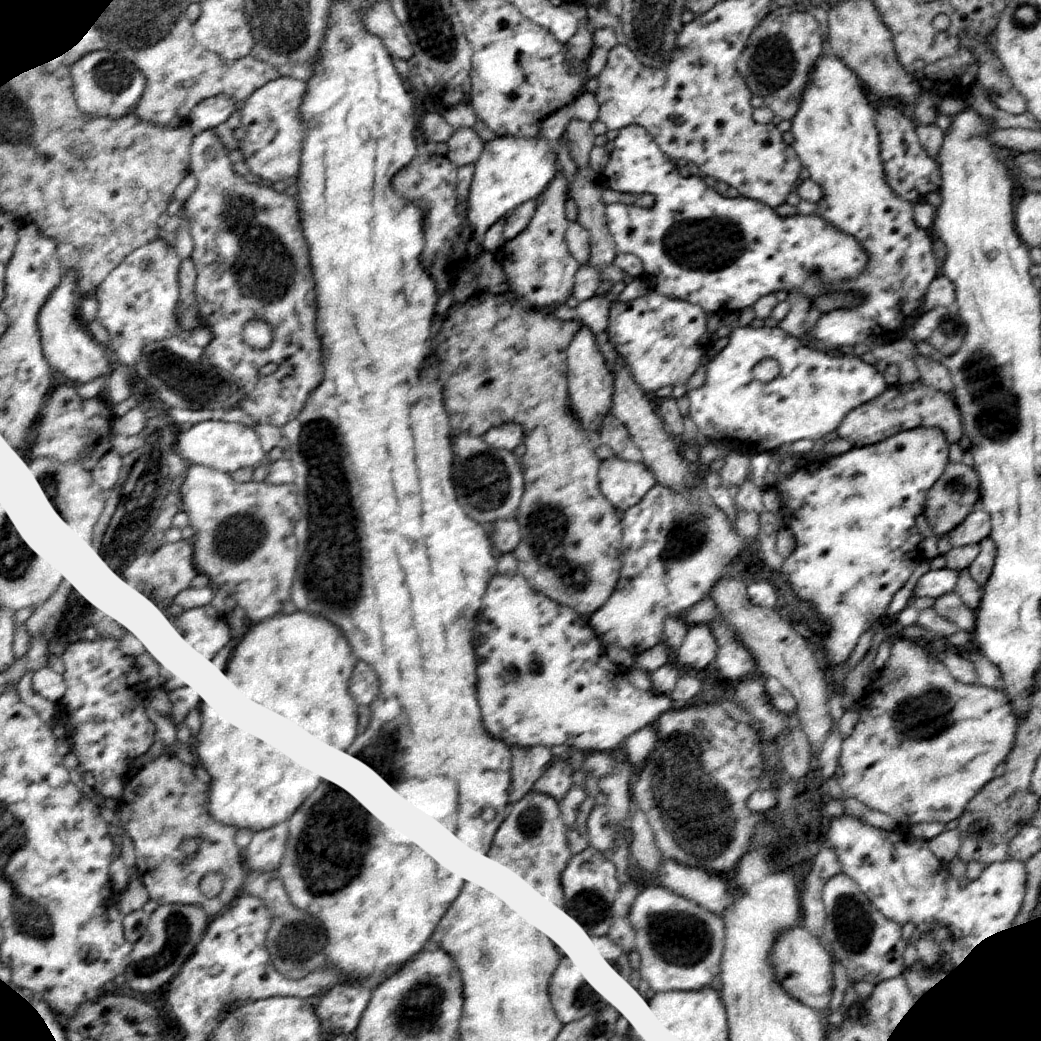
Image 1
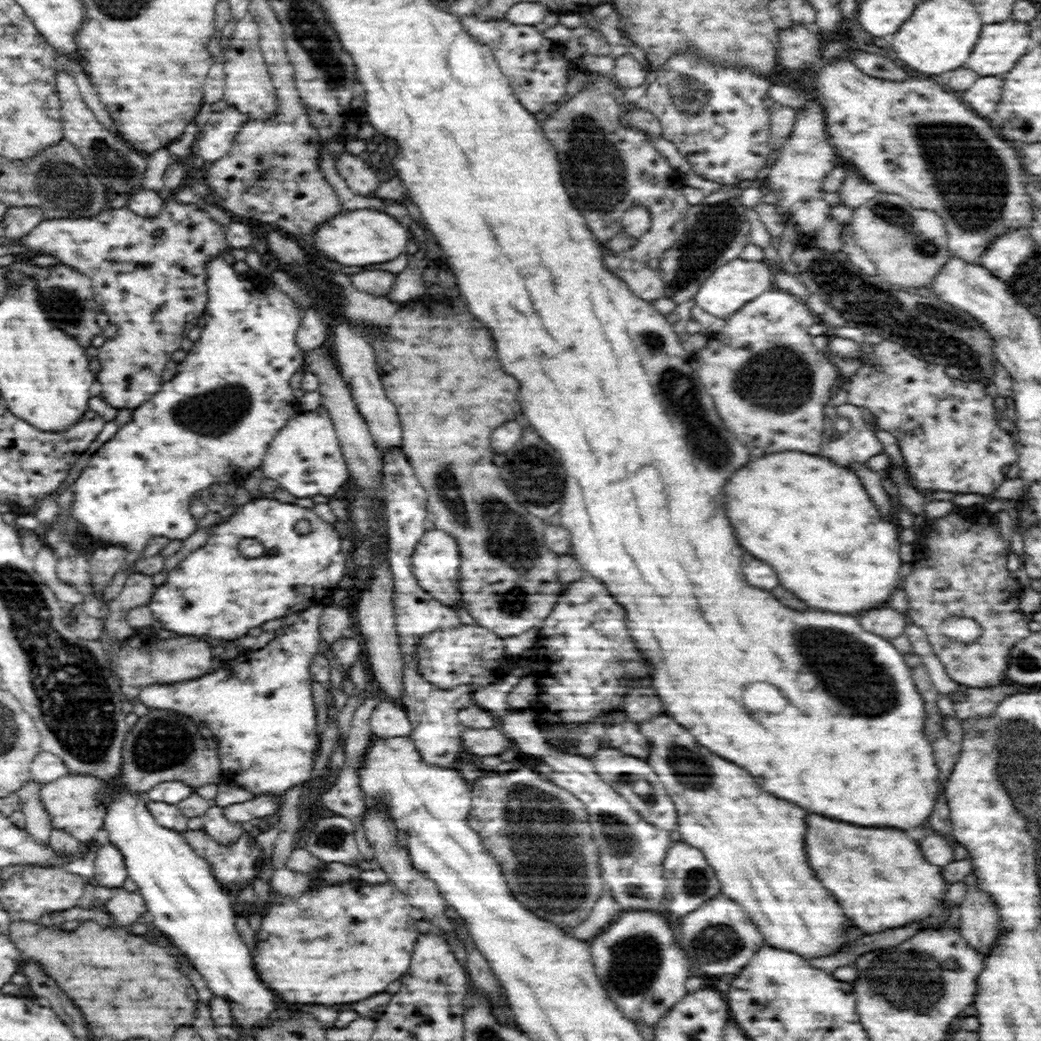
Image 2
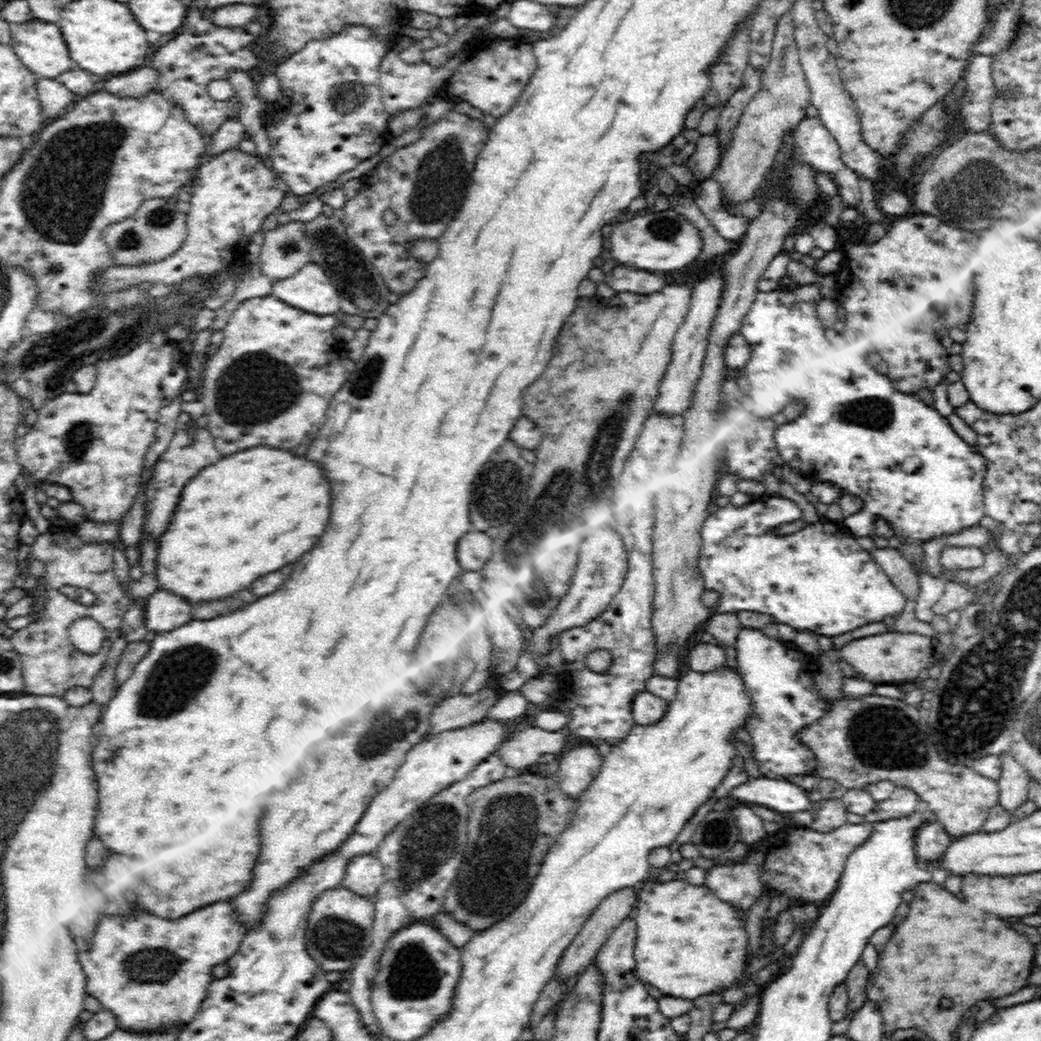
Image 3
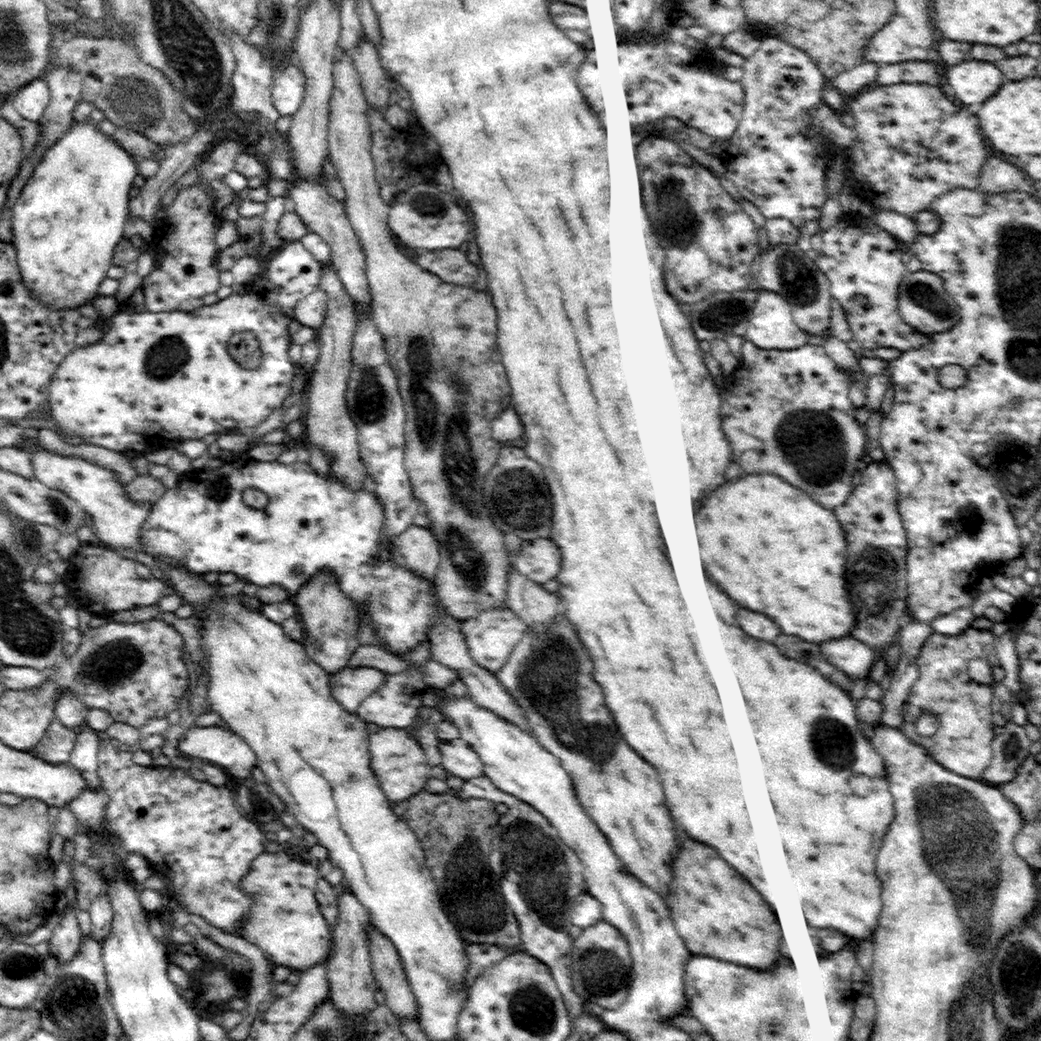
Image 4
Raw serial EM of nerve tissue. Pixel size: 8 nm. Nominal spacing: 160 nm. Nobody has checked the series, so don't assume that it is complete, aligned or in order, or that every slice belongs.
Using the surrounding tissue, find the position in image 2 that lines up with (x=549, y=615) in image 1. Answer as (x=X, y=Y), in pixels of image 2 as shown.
(x=560, y=616)

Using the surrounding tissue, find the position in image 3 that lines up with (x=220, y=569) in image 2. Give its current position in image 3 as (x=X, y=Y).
(x=826, y=564)

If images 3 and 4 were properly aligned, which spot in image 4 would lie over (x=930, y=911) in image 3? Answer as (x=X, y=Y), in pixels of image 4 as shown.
(x=31, y=829)

